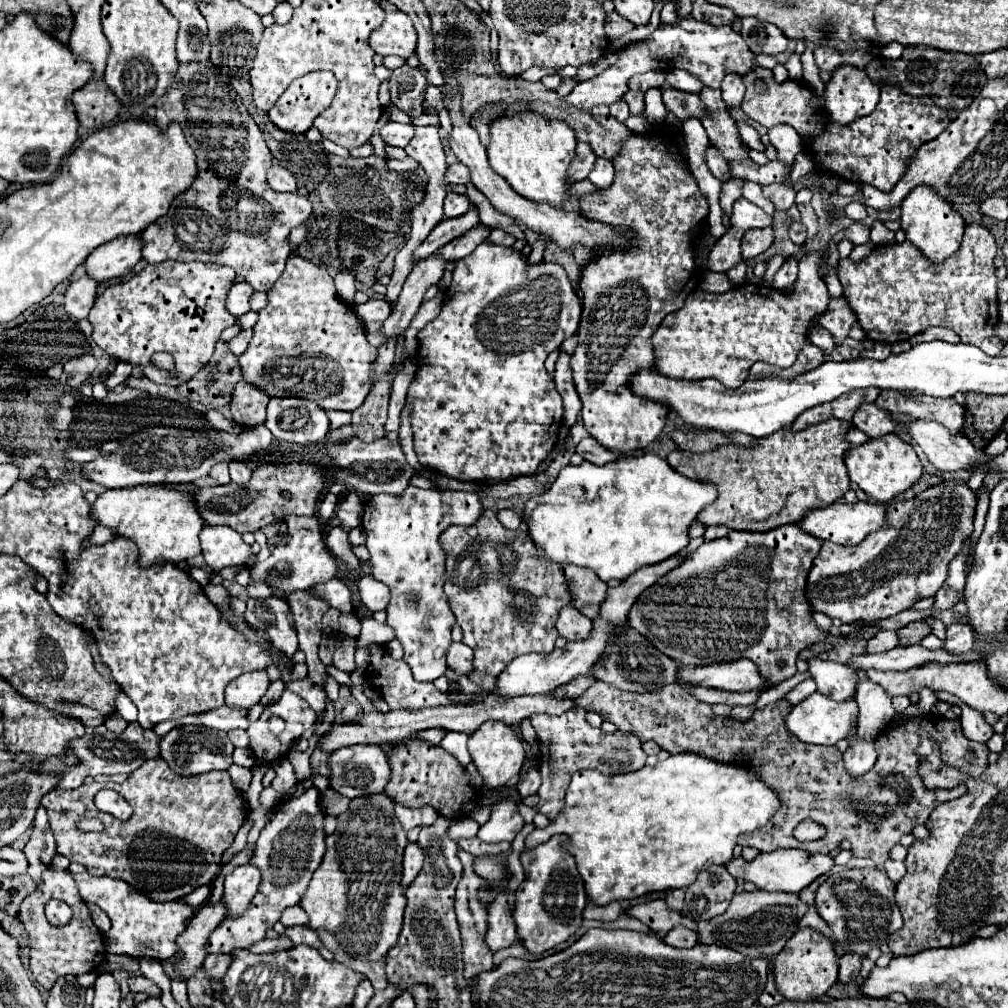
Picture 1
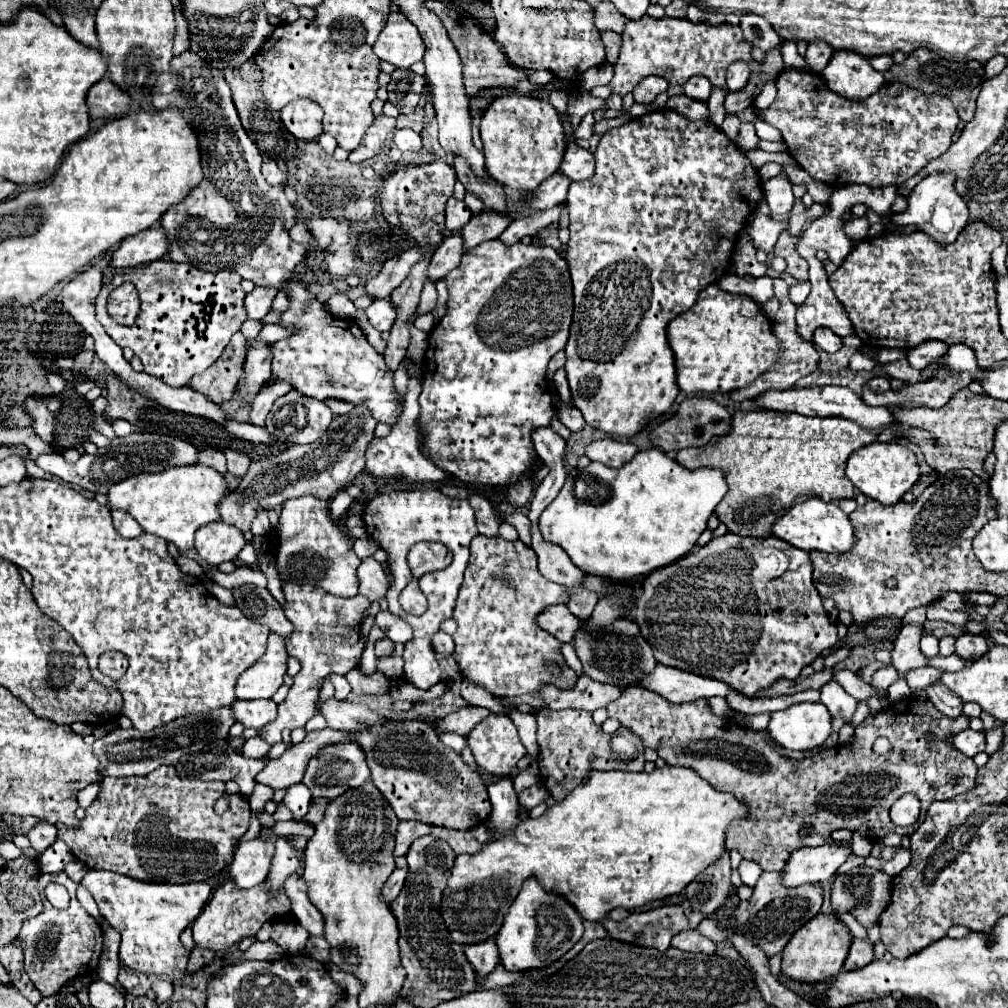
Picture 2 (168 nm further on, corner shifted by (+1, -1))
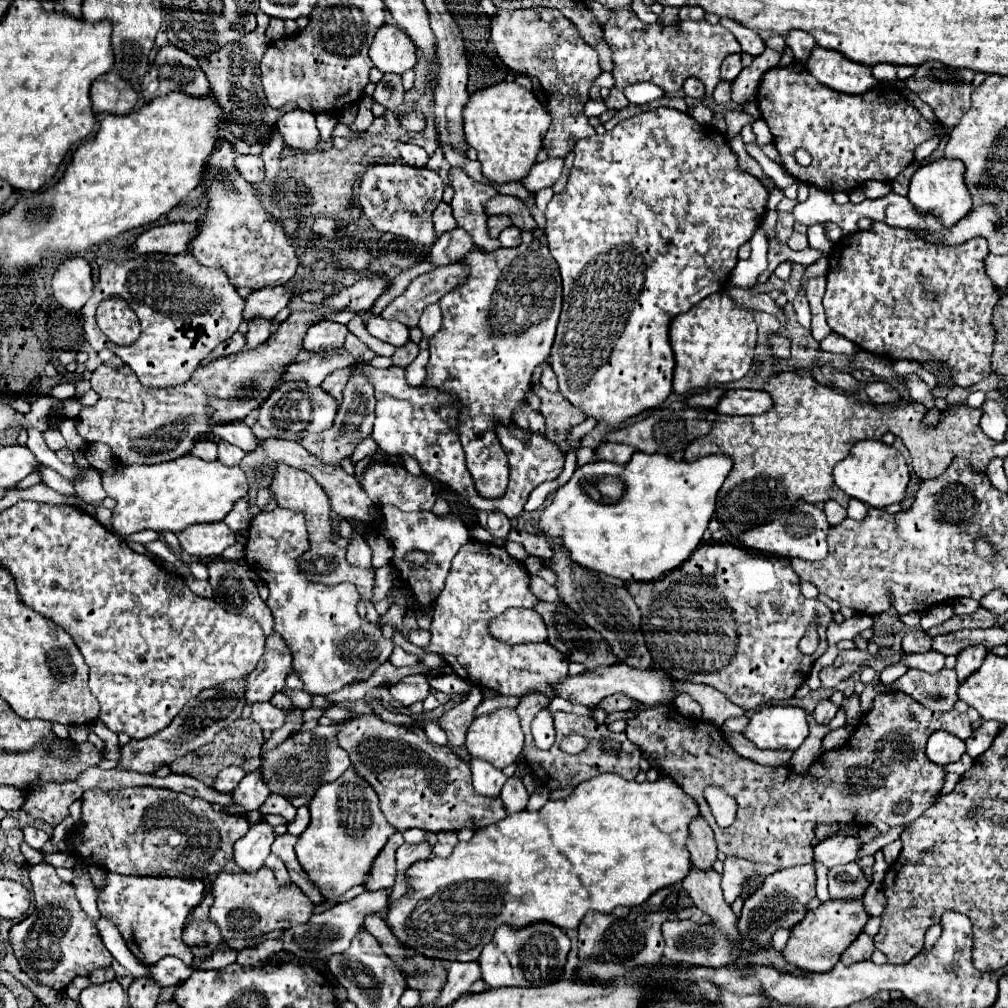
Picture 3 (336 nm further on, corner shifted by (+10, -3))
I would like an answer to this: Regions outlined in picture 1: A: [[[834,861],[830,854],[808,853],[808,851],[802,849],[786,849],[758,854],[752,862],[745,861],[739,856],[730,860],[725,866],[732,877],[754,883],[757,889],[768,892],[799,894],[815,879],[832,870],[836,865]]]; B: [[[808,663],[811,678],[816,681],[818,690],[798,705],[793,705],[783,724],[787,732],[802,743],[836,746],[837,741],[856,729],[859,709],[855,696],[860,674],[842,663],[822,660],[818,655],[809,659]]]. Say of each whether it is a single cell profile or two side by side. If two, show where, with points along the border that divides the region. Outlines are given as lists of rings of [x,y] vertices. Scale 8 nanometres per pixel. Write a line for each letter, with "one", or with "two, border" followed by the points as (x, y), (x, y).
A: one
B: two, border (817, 691), (838, 701), (843, 701), (850, 697), (854, 698)

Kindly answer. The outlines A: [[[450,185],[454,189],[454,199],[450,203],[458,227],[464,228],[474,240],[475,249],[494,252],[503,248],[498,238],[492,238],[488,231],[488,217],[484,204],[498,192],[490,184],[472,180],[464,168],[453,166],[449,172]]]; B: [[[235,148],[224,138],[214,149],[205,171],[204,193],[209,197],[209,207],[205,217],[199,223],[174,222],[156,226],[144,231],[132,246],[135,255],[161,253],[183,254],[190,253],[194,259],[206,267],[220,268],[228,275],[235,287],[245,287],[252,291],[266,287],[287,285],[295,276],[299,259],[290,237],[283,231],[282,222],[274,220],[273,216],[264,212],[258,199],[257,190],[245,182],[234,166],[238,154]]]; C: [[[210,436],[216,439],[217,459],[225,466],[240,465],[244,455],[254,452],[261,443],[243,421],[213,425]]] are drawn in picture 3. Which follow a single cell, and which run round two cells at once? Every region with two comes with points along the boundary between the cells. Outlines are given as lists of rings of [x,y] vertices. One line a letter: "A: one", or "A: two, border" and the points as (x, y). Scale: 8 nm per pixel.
A: one
B: two, border (199, 223), (199, 232), (189, 244), (187, 252)
C: two, border (216, 440), (218, 438), (224, 439), (239, 447), (245, 453)

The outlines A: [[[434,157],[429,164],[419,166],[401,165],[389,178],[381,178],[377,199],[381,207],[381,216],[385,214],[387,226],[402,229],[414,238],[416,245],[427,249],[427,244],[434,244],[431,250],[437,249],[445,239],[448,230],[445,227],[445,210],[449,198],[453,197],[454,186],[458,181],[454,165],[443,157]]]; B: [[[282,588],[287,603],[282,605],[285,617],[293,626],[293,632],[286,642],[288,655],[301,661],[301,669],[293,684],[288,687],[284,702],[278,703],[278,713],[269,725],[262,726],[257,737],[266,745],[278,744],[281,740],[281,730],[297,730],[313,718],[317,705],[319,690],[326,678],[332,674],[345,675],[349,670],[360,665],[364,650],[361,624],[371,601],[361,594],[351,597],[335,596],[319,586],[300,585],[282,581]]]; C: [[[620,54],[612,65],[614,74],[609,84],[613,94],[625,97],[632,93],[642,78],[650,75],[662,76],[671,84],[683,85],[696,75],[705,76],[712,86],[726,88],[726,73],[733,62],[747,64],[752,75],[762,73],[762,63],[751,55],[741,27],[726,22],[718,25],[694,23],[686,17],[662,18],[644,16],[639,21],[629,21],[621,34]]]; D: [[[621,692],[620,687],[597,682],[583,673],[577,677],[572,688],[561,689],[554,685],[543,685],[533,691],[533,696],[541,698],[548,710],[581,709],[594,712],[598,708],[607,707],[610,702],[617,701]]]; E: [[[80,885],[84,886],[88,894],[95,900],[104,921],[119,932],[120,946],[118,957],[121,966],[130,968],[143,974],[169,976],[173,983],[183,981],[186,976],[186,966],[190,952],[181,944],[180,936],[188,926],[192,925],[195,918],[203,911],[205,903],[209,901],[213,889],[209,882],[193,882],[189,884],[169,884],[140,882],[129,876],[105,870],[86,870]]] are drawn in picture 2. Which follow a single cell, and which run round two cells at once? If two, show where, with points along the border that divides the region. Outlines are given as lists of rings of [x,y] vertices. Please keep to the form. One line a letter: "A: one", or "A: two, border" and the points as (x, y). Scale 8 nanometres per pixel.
A: one
B: one
C: one
D: one
E: one

